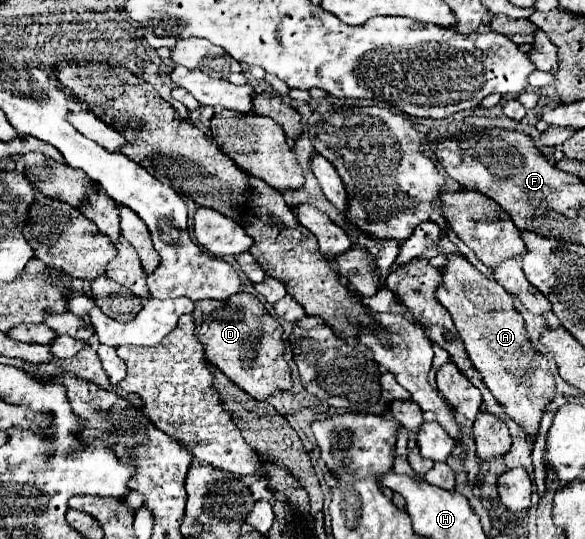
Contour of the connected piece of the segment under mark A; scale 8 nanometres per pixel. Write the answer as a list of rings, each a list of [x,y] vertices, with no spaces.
[[[447,255],[443,283],[435,295],[451,313],[467,355],[473,367],[481,373],[483,383],[503,411],[523,429],[525,441],[533,449],[539,441],[541,415],[555,397],[555,381],[547,357],[531,347],[527,327],[521,313],[513,307],[511,293],[507,293],[495,279],[487,279],[463,255]]]

